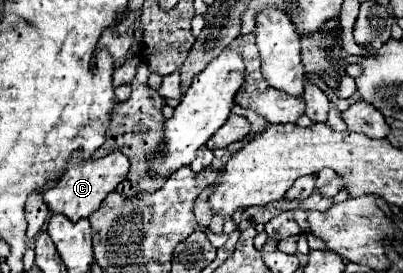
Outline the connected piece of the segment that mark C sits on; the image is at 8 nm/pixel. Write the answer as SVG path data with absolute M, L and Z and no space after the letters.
M75 153L73 161L69 161L63 177L57 181L57 185L53 185L51 189L47 189L43 193L43 203L47 205L47 209L51 211L51 215L61 213L65 215L69 221L79 221L79 219L87 219L91 213L95 213L103 199L117 189L119 183L123 183L123 179L129 173L129 159L123 153L109 153L107 157L101 159L89 159L83 161L79 157L79 153Z

